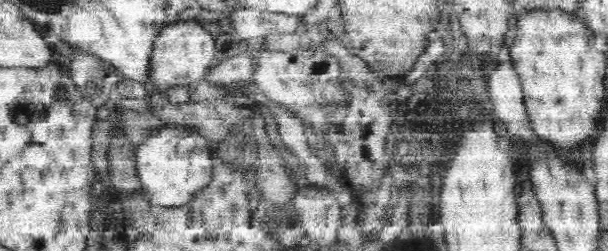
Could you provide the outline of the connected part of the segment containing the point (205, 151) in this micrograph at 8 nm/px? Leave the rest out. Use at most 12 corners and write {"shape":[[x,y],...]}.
{"shape":[[156,124],[135,149],[151,204],[188,206],[211,184],[211,141]]}

